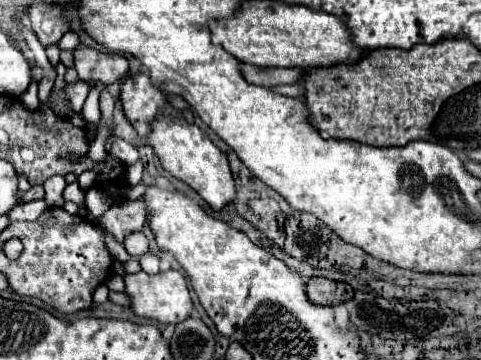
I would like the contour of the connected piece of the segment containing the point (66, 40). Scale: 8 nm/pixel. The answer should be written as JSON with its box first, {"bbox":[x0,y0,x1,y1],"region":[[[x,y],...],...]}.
{"bbox":[58,30,80,50],"region":[[[68,30],[68,32],[60,38],[60,42],[58,42],[58,46],[60,46],[62,50],[74,50],[78,44],[80,44],[80,38],[78,38],[78,34],[72,32],[72,30]]]}

